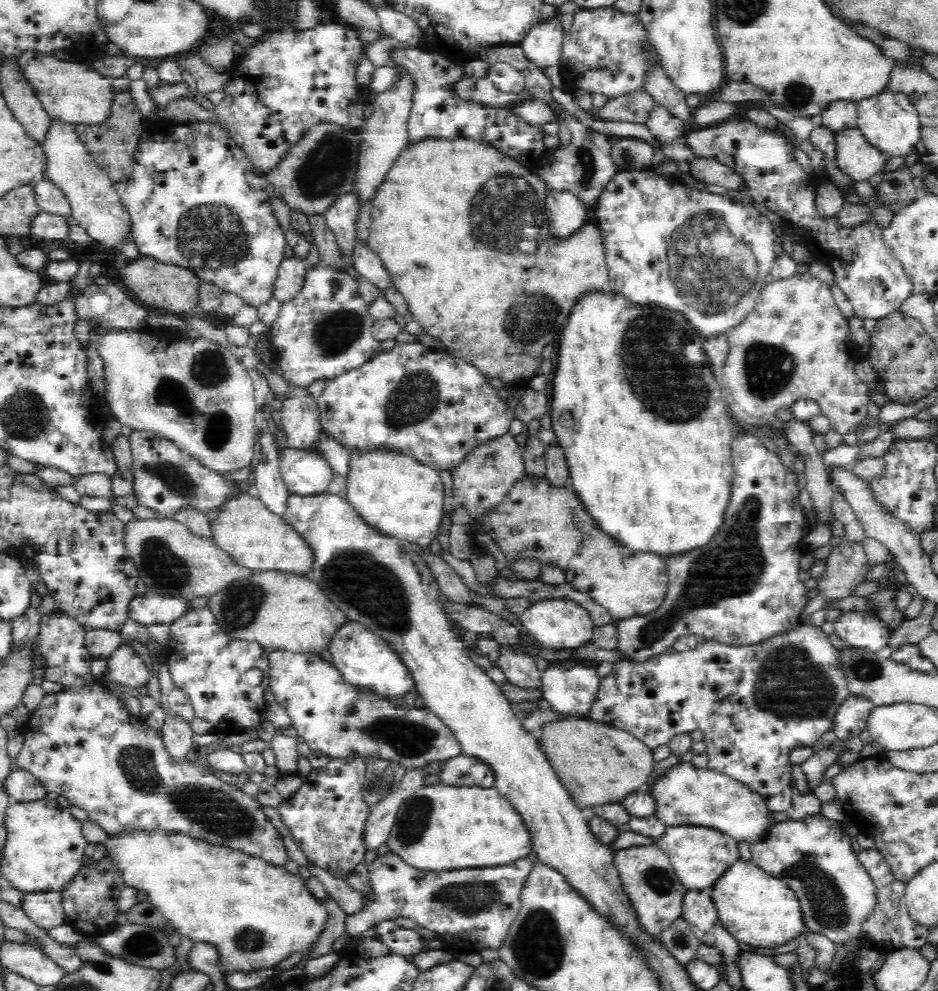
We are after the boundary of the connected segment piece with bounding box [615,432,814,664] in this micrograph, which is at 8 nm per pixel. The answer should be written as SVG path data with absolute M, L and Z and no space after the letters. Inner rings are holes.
M750 432L741 434L735 434L731 445L731 459L733 462L732 486L731 486L731 499L728 508L725 512L725 519L720 527L720 531L714 539L710 541L705 547L697 548L696 551L692 551L688 555L680 555L674 558L670 558L667 561L668 569L668 582L667 593L664 602L654 612L650 612L646 616L630 617L624 620L617 620L617 636L615 645L616 652L622 656L621 661L617 663L630 663L630 664L644 664L660 654L667 653L675 644L678 637L684 635L694 635L700 640L717 640L721 644L737 645L737 646L752 646L754 644L762 644L762 641L773 639L774 636L778 636L781 632L786 632L802 625L800 621L800 614L806 610L810 598L808 598L808 592L810 590L806 587L806 584L800 580L800 558L807 551L810 551L808 543L804 541L804 538L810 534L814 525L809 524L804 515L804 510L798 500L798 475L794 468L787 468L782 463L782 460L774 452L767 450L760 438L752 435Z

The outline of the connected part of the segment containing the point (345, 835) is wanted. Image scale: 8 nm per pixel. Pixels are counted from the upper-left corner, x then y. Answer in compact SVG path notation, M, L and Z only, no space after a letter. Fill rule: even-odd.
M331 759L324 767L313 769L302 786L278 807L281 819L307 860L338 877L364 861L368 850L364 833L370 804L363 796L365 772L362 759Z

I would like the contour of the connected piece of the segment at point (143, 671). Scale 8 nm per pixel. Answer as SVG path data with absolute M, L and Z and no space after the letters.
M126 643L114 649L107 659L107 670L100 681L117 682L120 686L134 688L139 692L146 687L150 678L150 670L133 649Z

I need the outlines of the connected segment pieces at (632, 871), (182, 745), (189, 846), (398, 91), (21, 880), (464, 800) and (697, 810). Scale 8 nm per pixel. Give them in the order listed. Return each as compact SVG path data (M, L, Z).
M656 844L632 845L614 850L614 864L630 902L637 910L642 927L650 934L659 935L681 917L687 888L670 864L668 856Z
M165 714L164 725L159 730L159 734L172 756L186 756L193 746L194 733L191 724L188 724L182 716Z
M130 828L108 832L104 840L106 858L118 871L125 888L146 892L147 900L156 907L175 932L190 938L194 944L208 943L218 955L225 975L268 968L290 954L312 945L323 932L327 920L324 904L313 898L300 876L272 866L258 857L210 844L201 838L182 832L166 832L162 828Z
M393 51L387 57L394 67L394 82L384 90L376 93L373 104L373 113L364 120L361 127L361 143L358 167L358 186L355 190L362 197L362 203L372 200L376 195L378 186L385 180L388 170L400 153L406 149L407 142L407 120L409 119L413 105L413 92L415 91L415 80L409 68L397 60L397 51Z
M47 797L30 802L11 800L6 811L8 836L1 873L6 885L22 893L58 892L73 883L74 877L86 866L88 841L82 835L82 822L70 810Z
M444 783L424 786L405 800L397 812L387 846L408 864L434 872L510 864L533 851L523 818L498 789Z
M681 763L665 772L650 789L657 800L658 820L667 826L706 827L750 846L769 838L776 824L764 796L718 771Z

